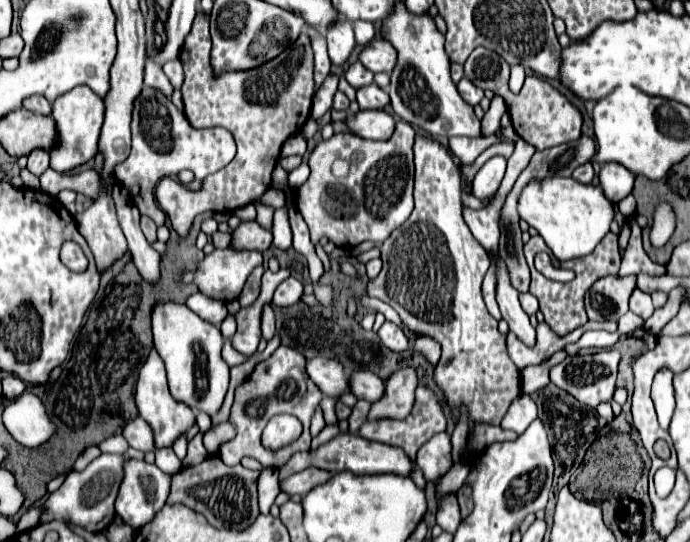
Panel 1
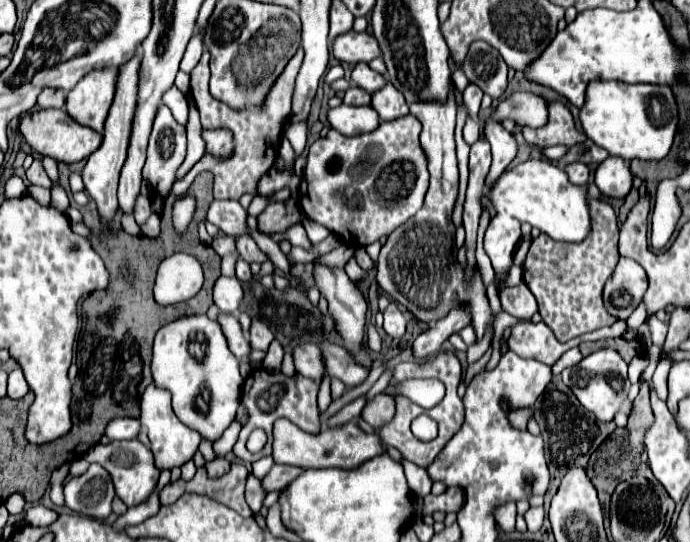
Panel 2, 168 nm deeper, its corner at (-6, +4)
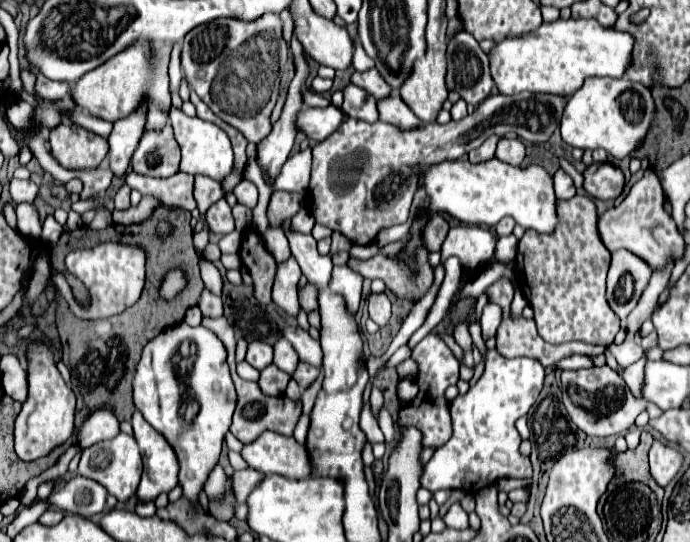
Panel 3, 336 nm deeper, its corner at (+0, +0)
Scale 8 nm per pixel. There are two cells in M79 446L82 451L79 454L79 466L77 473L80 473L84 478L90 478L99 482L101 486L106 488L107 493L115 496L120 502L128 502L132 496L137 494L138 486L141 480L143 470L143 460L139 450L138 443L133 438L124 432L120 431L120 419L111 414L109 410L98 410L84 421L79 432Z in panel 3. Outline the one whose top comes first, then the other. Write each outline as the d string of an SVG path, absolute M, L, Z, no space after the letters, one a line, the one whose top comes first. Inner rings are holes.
M98 410L84 421L79 432L80 449L90 447L98 442L117 438L120 434L120 419L109 410Z
M120 431L117 438L98 442L98 444L82 449L79 457L80 463L77 473L80 473L84 478L99 482L106 488L108 494L115 496L120 502L128 502L132 496L137 494L143 470L143 460L138 443L133 436Z

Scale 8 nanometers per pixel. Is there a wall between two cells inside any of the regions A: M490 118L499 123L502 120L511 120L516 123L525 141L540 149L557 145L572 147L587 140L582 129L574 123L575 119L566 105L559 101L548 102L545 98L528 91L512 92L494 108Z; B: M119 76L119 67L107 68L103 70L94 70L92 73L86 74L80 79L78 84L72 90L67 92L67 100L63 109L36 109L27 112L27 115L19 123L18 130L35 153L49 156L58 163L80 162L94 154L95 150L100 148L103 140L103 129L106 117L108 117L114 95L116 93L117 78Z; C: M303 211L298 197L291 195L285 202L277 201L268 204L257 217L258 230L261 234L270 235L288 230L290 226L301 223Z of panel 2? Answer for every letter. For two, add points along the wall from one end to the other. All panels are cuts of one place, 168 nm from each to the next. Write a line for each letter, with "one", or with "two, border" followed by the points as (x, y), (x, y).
A: two, border (548, 102), (547, 123), (537, 128), (525, 126), (520, 130)
B: two, border (64, 107), (81, 124), (91, 126), (102, 133)
C: one

